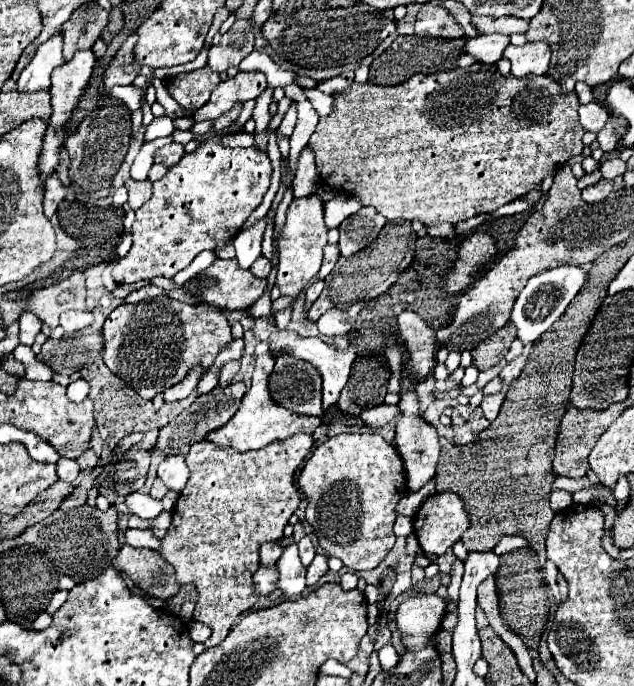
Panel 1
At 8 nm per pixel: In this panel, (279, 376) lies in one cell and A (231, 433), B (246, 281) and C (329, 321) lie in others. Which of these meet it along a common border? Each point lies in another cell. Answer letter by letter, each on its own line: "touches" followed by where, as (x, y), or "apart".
A: touches (283, 405)
B: apart
C: apart

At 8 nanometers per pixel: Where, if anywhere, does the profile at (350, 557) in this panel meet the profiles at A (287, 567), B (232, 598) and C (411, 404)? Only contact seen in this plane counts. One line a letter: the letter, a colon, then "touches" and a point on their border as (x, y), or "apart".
A: apart
B: touches (300, 469)
C: touches (403, 468)

